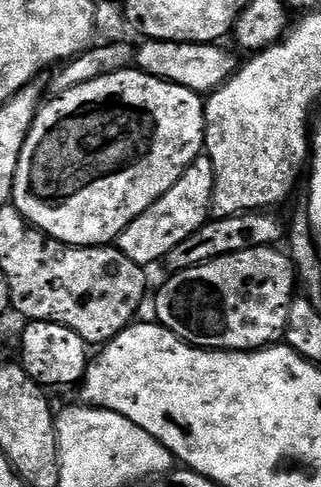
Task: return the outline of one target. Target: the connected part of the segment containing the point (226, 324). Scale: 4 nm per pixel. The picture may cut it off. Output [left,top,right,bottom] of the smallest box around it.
[156,249,295,351]

